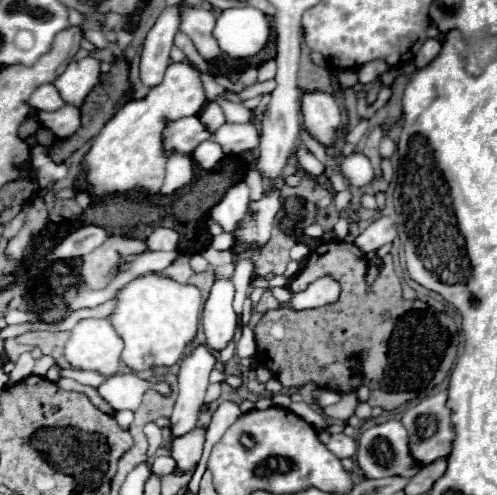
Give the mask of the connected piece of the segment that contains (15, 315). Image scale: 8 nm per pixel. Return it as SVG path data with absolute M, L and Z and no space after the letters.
M13 310L13 312L9 312L5 317L7 325L25 323L25 322L38 322L36 314L31 312L23 312L19 310Z

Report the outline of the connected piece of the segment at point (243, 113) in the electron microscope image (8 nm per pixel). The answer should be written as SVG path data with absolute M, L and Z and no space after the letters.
M219 98L215 102L219 102L219 106L225 112L225 118L229 122L247 122L251 118L251 112L243 104L239 104L239 102L229 102L225 98Z

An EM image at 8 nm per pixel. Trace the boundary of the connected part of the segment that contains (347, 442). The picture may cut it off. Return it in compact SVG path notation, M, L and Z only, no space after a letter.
M331 434L327 448L337 456L337 458L351 458L357 452L357 442L345 434Z

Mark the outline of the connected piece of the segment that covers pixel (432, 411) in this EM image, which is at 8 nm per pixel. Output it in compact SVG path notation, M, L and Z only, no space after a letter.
M439 392L437 396L429 396L421 400L417 406L409 408L401 422L409 432L409 448L413 458L417 458L423 466L435 462L437 458L445 458L451 452L451 442L453 442L453 422L451 422L451 410L445 406L447 404L447 392Z

